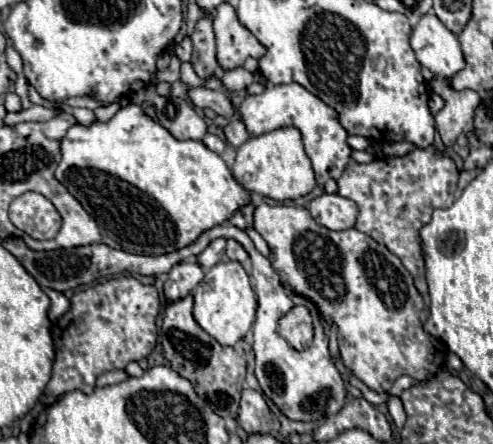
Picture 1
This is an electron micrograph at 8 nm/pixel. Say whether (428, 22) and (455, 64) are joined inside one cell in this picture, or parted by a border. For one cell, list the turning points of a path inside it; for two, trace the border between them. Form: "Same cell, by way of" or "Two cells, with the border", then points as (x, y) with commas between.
Same cell, by way of (435, 26)

